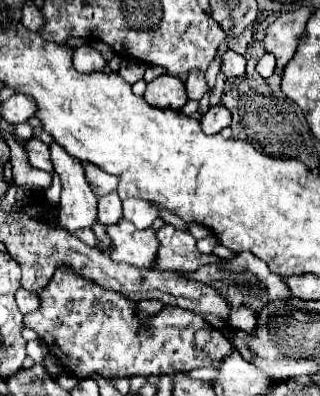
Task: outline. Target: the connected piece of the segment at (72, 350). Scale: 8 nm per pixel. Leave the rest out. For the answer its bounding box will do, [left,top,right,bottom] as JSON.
[23,267,233,379]

